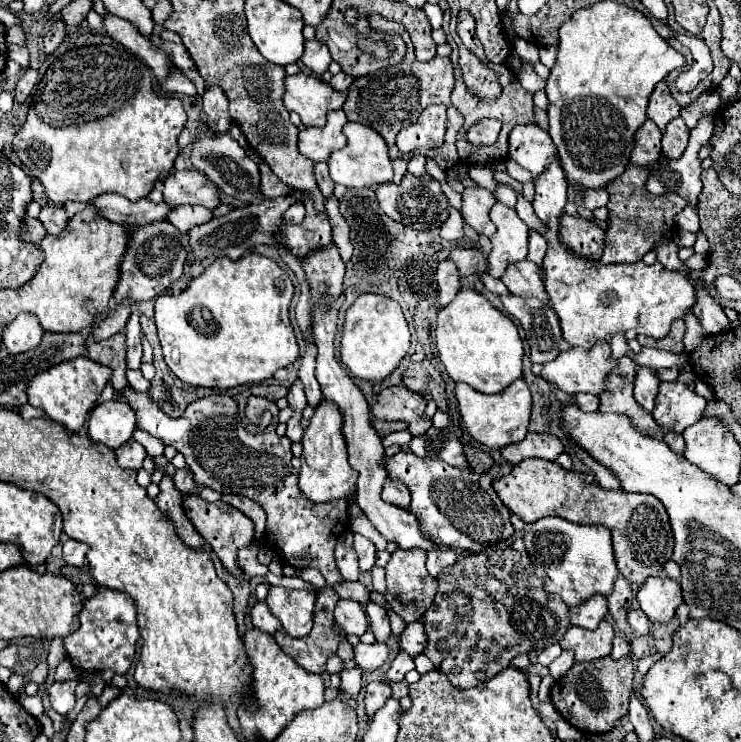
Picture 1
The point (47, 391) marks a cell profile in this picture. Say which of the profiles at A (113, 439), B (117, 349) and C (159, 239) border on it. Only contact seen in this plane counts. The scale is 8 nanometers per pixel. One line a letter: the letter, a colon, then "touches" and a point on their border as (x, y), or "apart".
A: touches (89, 414)
B: touches (103, 364)
C: apart

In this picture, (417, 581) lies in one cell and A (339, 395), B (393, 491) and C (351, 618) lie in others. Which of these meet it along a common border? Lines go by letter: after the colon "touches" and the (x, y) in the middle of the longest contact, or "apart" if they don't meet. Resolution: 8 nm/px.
A: touches (413, 548)
B: apart
C: apart

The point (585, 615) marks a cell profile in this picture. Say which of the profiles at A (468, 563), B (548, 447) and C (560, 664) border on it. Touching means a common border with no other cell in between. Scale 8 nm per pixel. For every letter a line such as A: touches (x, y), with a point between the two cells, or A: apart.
A: touches (569, 616)
B: apart
C: apart

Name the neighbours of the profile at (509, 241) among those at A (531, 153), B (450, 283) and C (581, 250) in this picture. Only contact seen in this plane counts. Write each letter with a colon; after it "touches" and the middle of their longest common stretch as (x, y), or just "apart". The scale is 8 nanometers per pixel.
A: apart
B: apart
C: apart

